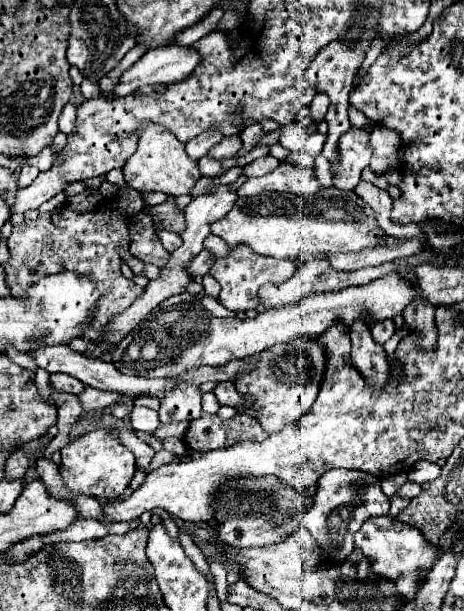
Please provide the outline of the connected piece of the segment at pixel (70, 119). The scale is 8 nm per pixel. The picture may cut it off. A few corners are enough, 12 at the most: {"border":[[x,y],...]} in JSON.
{"border":[[68,103],[58,119],[62,133],[72,133],[76,105]]}

